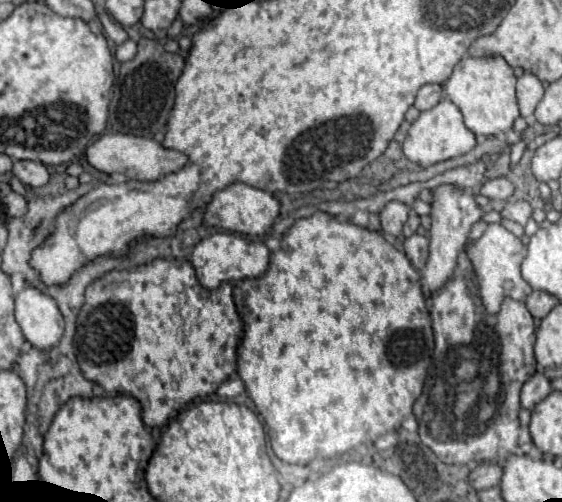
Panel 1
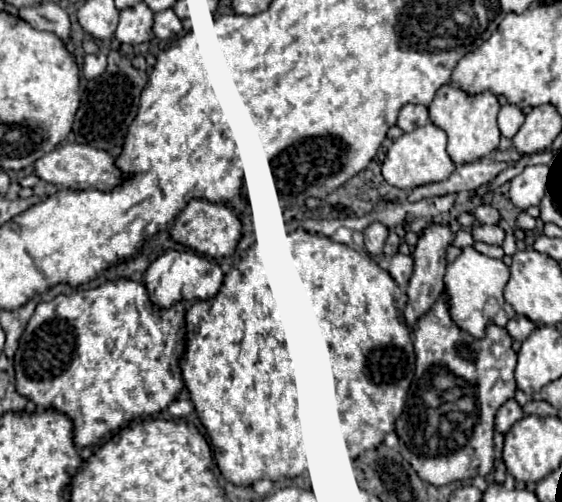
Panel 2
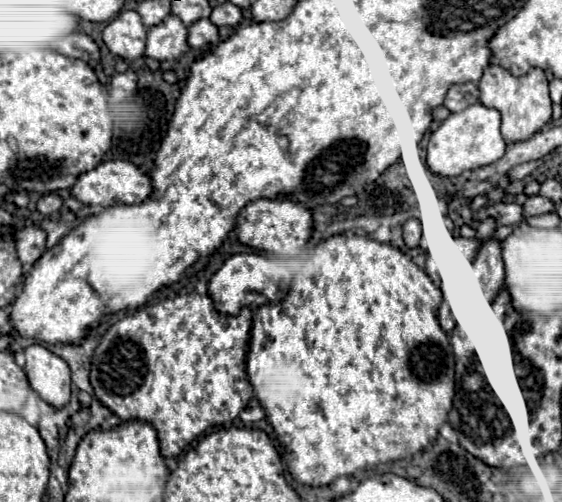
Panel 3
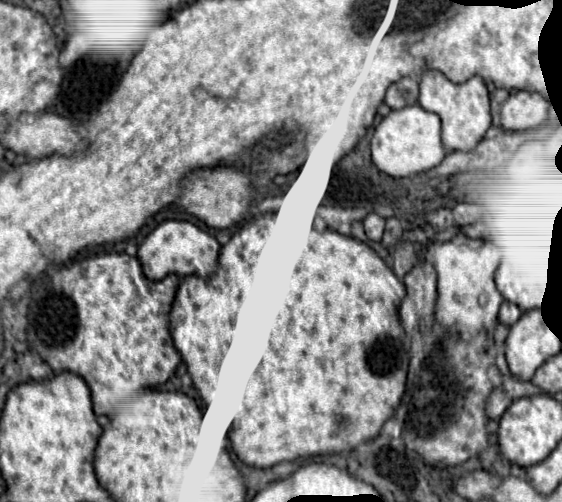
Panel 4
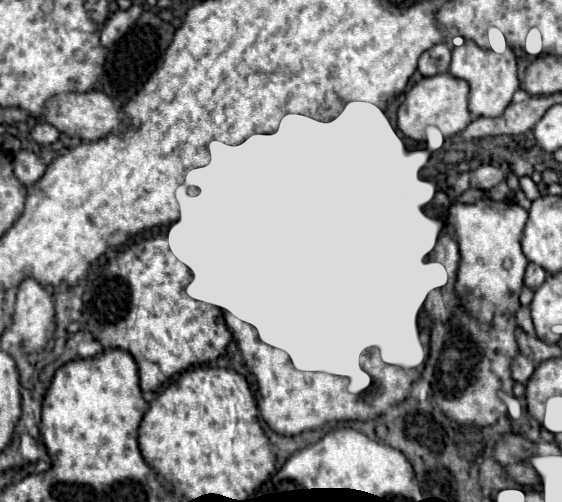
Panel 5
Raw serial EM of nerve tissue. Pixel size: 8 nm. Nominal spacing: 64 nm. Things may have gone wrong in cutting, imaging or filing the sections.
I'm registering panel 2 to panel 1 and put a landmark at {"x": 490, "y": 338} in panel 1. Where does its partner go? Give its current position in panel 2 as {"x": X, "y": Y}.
{"x": 472, "y": 358}

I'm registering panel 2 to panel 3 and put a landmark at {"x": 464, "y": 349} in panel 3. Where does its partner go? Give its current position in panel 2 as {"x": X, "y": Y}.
{"x": 426, "y": 356}

